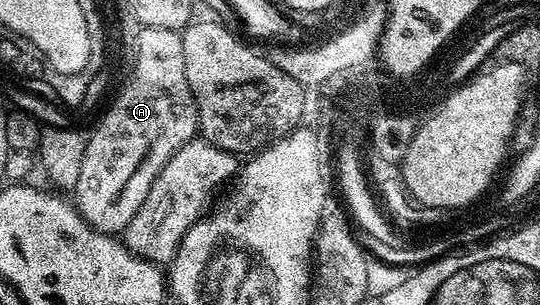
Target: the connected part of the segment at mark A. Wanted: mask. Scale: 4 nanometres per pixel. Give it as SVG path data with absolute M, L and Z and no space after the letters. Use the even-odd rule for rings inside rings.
M147 27L142 38L141 58L137 75L122 97L113 96L114 111L110 112L103 124L95 124L89 132L84 162L80 168L80 178L76 181L72 192L73 202L82 217L97 231L117 236L125 232L126 226L136 217L140 205L144 205L144 197L152 189L160 169L180 148L199 134L198 110L192 97L192 89L188 85L188 73L184 73L184 45L179 32L172 29Z

